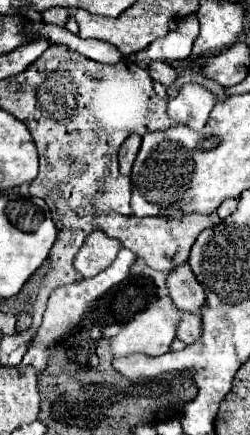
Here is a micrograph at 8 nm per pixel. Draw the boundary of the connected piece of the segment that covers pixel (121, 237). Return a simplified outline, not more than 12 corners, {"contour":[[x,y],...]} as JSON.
{"contour":[[213,214],[93,216],[147,266],[187,262]]}

